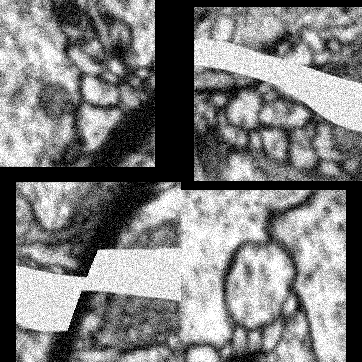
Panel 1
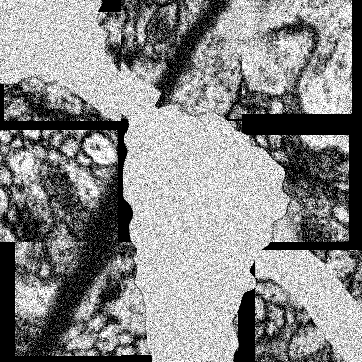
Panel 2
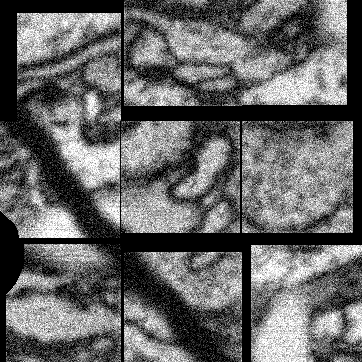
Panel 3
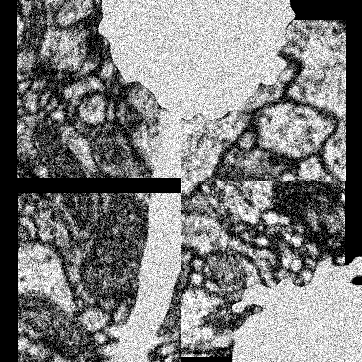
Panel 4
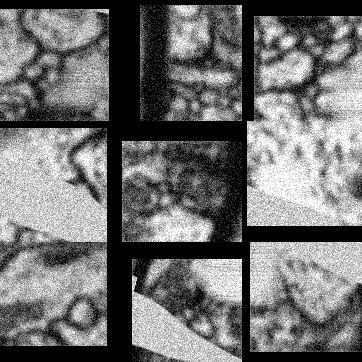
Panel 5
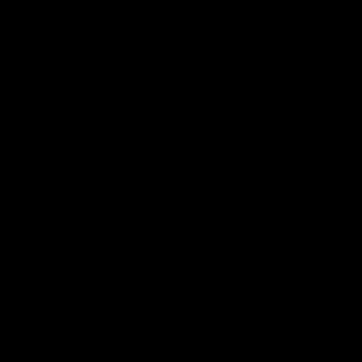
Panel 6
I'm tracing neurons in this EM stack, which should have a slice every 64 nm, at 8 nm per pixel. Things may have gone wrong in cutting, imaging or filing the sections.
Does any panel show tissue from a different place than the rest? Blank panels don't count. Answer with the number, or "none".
3

